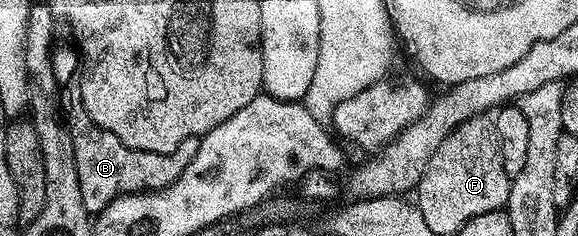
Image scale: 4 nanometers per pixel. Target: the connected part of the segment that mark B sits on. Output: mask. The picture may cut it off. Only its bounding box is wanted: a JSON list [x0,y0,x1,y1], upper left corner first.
[64,86,199,214]

